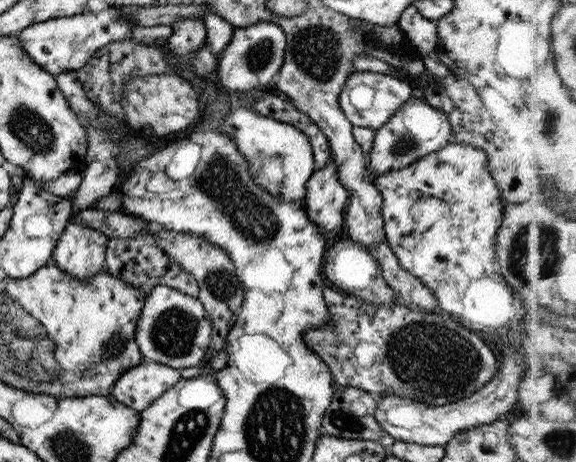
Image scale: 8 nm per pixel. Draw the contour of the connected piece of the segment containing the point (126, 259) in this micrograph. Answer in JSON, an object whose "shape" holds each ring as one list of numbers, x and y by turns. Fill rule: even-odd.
{"shape":[[125,237,125,239,109,238,104,254,104,268,111,275,118,275,119,280,127,282,135,290,143,292,151,291,157,285,165,285,196,298,199,291,197,282,193,280,193,277,183,271,181,264,171,262,161,246,153,246,150,243,150,237,137,237,137,239,129,237]]}

